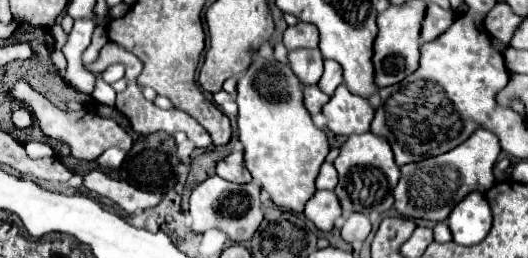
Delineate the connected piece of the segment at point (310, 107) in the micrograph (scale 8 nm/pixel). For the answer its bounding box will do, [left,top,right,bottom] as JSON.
[303,86,329,116]

